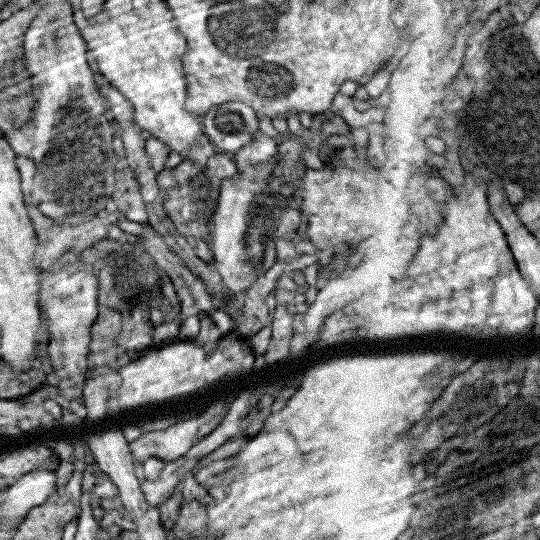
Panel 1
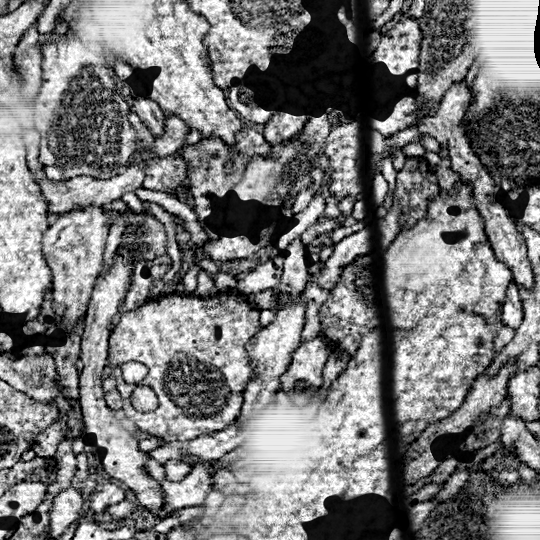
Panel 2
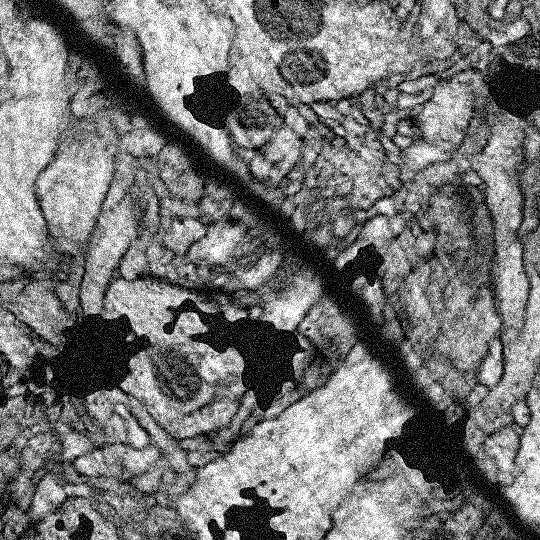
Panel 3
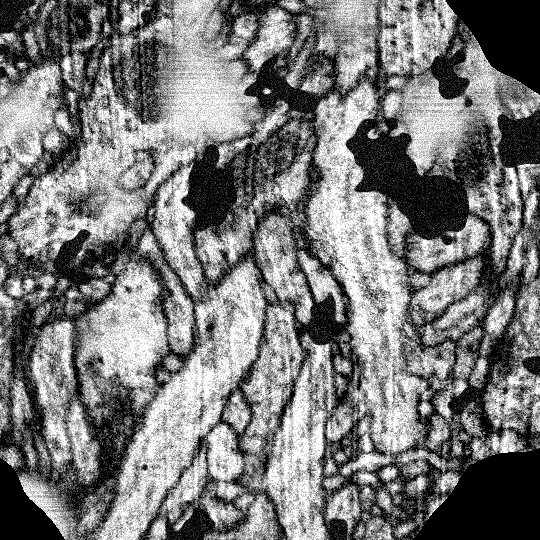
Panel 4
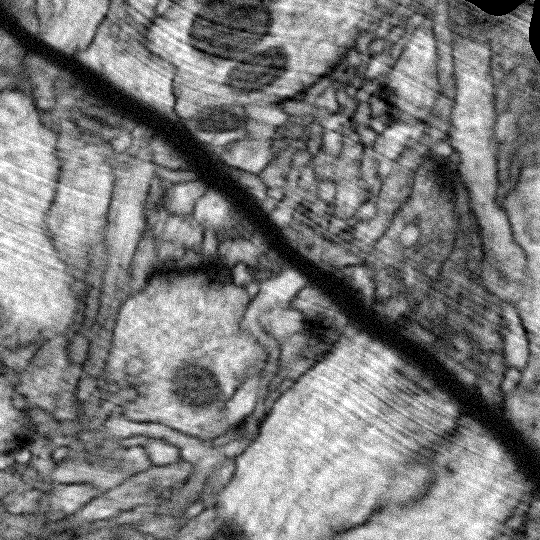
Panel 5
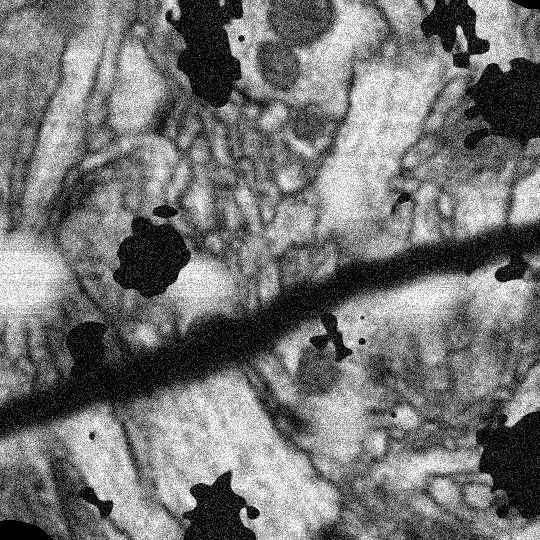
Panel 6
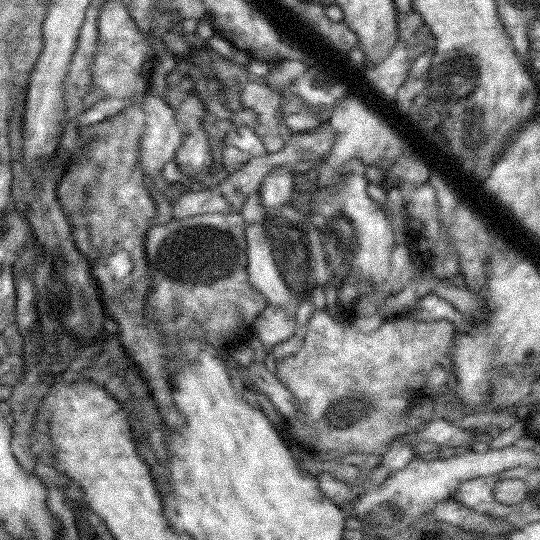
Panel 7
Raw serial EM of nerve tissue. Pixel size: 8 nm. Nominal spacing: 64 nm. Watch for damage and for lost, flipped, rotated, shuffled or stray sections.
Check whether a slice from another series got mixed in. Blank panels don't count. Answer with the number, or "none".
4

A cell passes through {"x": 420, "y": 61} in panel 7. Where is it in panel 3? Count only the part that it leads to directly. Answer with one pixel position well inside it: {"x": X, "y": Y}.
{"x": 131, "y": 53}

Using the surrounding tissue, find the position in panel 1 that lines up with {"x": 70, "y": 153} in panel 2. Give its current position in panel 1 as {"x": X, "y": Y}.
{"x": 63, "y": 186}

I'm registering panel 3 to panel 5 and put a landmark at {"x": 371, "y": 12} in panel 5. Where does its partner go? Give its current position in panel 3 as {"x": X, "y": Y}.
{"x": 405, "y": 57}

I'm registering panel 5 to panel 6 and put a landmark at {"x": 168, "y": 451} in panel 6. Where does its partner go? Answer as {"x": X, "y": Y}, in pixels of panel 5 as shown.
{"x": 363, "y": 472}

